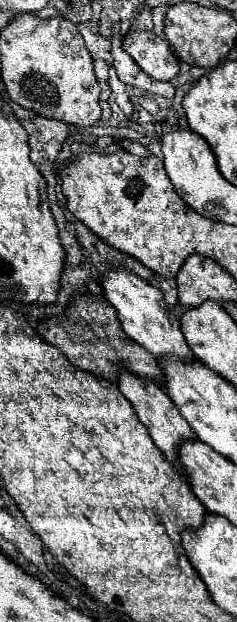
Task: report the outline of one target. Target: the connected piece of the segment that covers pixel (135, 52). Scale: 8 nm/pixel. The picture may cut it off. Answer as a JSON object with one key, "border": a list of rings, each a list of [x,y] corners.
{"border":[[[130,31],[122,47],[152,79],[170,81],[180,71],[180,61],[170,51],[168,43],[152,31]]]}

